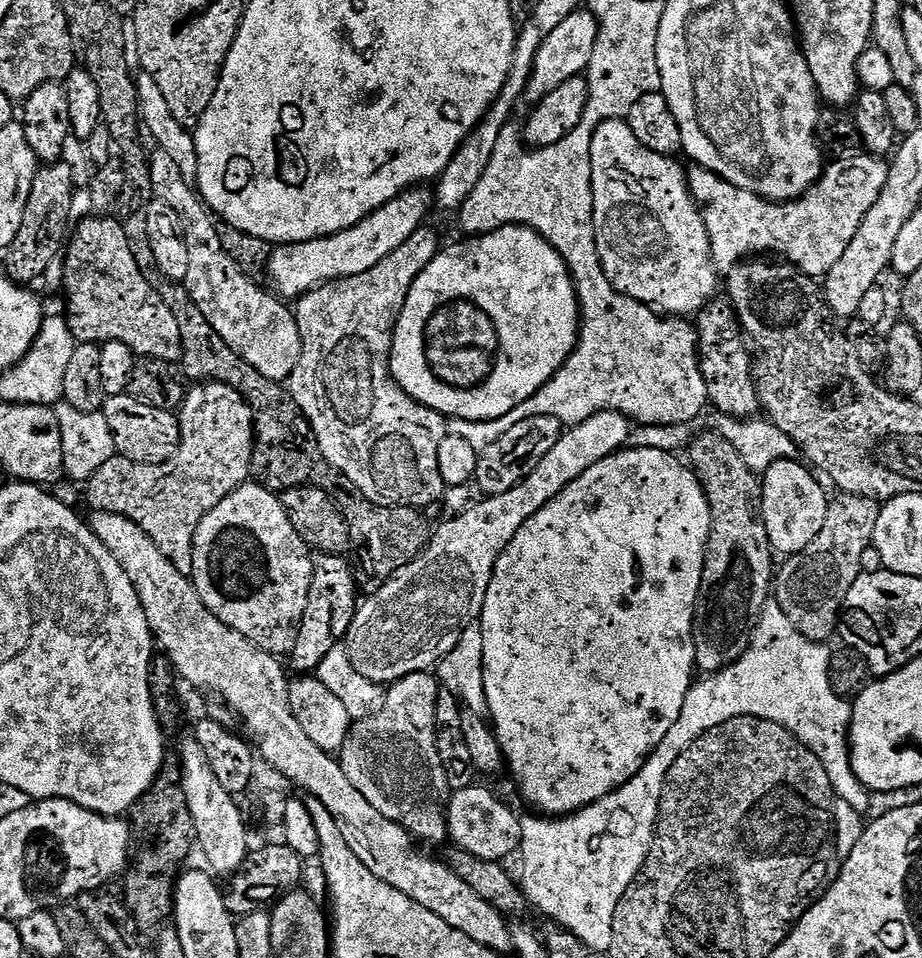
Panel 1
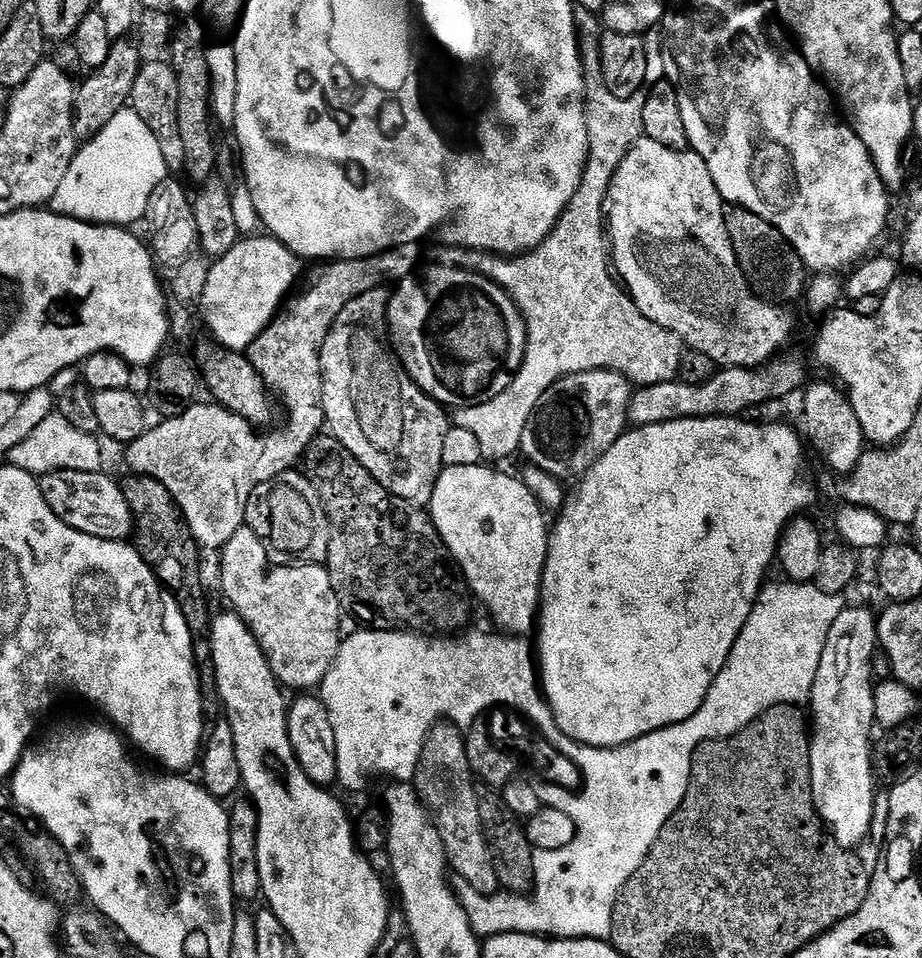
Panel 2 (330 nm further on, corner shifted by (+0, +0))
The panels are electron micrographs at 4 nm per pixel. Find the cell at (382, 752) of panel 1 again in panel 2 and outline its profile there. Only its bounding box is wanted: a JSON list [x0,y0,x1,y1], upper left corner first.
[414,722,498,894]

